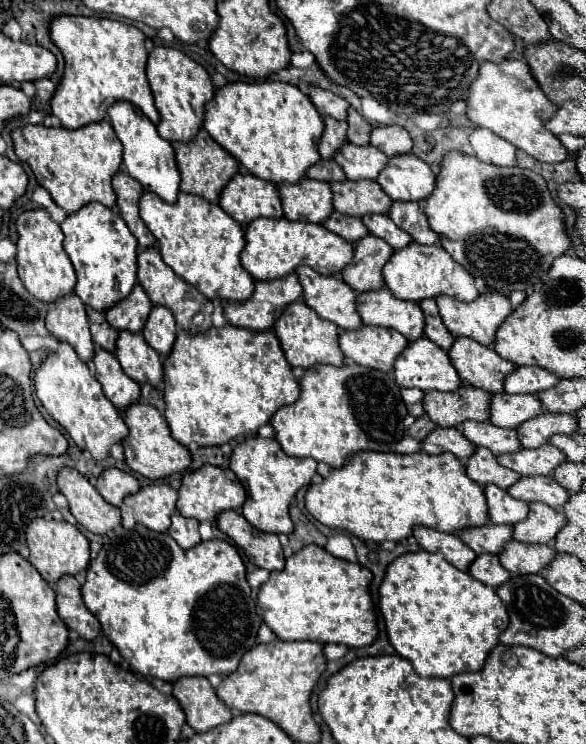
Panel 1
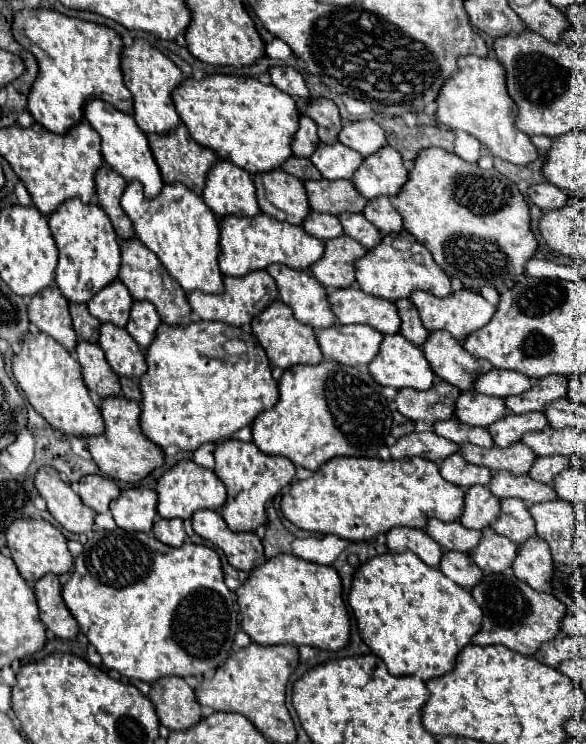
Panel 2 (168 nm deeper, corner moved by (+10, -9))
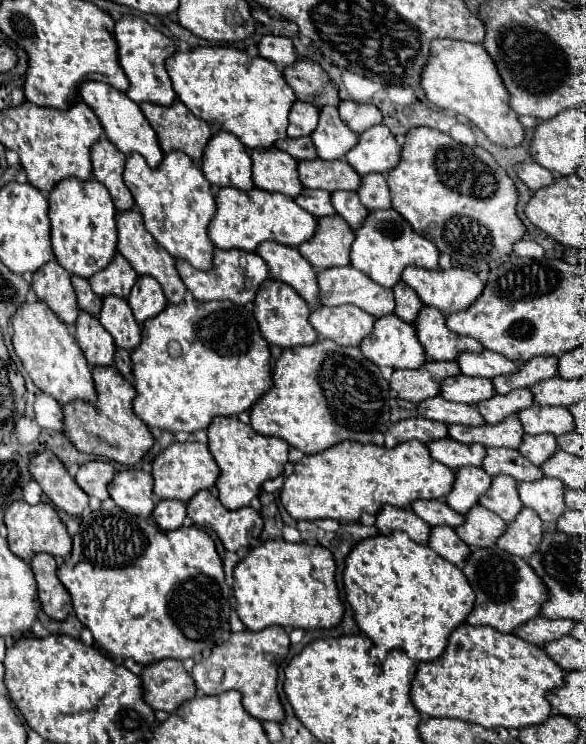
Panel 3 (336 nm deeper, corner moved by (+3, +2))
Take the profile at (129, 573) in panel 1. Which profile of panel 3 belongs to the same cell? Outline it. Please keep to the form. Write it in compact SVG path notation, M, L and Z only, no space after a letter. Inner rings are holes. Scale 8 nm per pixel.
M113 508L113 510L97 510L97 512L89 512L81 518L81 528L79 532L73 536L73 552L69 556L69 560L65 562L65 566L61 566L57 570L59 580L63 582L63 586L67 588L67 592L71 594L73 600L73 610L77 614L77 618L83 622L83 626L87 626L95 638L95 642L109 652L115 658L131 658L143 666L153 664L155 660L165 660L165 658L177 658L177 660L185 660L185 658L199 658L203 656L203 652L209 652L213 646L217 646L219 642L223 642L229 634L229 614L235 608L235 598L233 598L233 590L229 588L229 584L225 582L225 574L223 574L223 560L217 554L215 542L213 538L201 530L201 528L177 528L171 532L161 530L153 518L141 518L141 516L133 516L123 512L121 508Z

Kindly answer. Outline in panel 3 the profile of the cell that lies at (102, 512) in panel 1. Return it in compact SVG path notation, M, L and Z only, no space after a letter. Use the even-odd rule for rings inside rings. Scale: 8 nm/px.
M45 450L31 458L29 464L35 482L43 488L47 498L63 512L71 516L81 516L85 508L89 508L89 496L79 488L73 476L69 476L67 468L61 464L61 460Z

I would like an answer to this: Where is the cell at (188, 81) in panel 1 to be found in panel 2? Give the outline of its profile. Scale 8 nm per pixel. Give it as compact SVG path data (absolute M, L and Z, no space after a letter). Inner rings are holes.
M136 39L130 47L122 49L122 73L124 73L124 85L130 89L132 99L134 99L134 119L138 127L144 133L168 133L172 131L180 119L178 113L174 111L172 103L172 91L176 85L184 79L182 71L166 57L162 55L156 47L152 47L148 41Z

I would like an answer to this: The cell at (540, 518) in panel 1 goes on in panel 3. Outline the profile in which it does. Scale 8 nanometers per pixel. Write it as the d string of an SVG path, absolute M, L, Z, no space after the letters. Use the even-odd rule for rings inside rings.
M511 476L493 478L491 492L487 492L487 496L483 496L481 506L489 508L497 516L501 516L507 524L511 524L523 508L523 502L519 500L517 486L519 486L519 482Z

